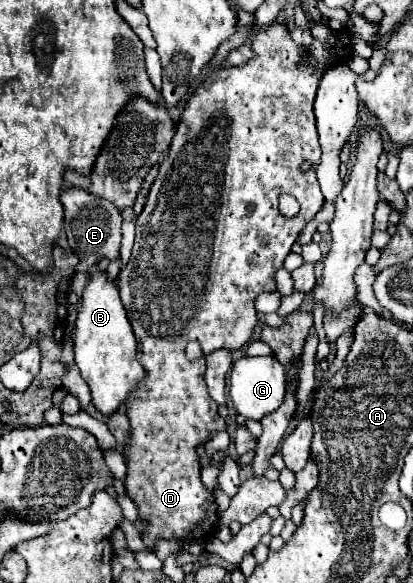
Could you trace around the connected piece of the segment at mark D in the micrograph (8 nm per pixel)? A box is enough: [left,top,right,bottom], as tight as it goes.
[117,24,325,548]

